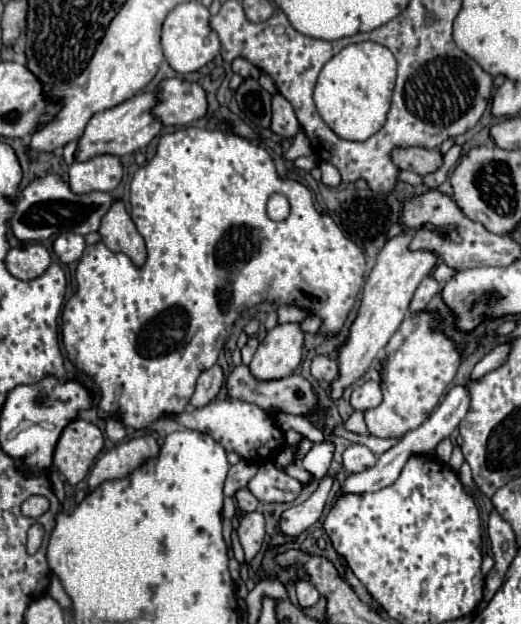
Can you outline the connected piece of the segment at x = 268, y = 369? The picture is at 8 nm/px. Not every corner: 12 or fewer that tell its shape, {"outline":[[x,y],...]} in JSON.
{"outline":[[280,323],[258,345],[250,371],[282,379],[302,361],[300,323]]}

